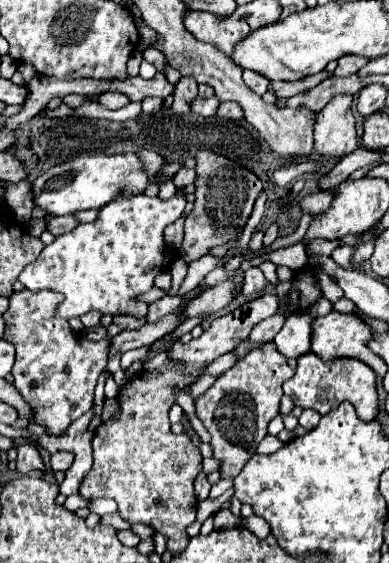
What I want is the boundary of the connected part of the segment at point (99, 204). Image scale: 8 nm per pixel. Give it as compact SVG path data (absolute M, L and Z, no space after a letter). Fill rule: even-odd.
M137 154L79 156L39 176L33 182L33 200L49 214L65 216L65 214L75 214L79 210L103 208L103 204L115 200L117 196L135 196L139 192L145 192L149 184L151 178Z

